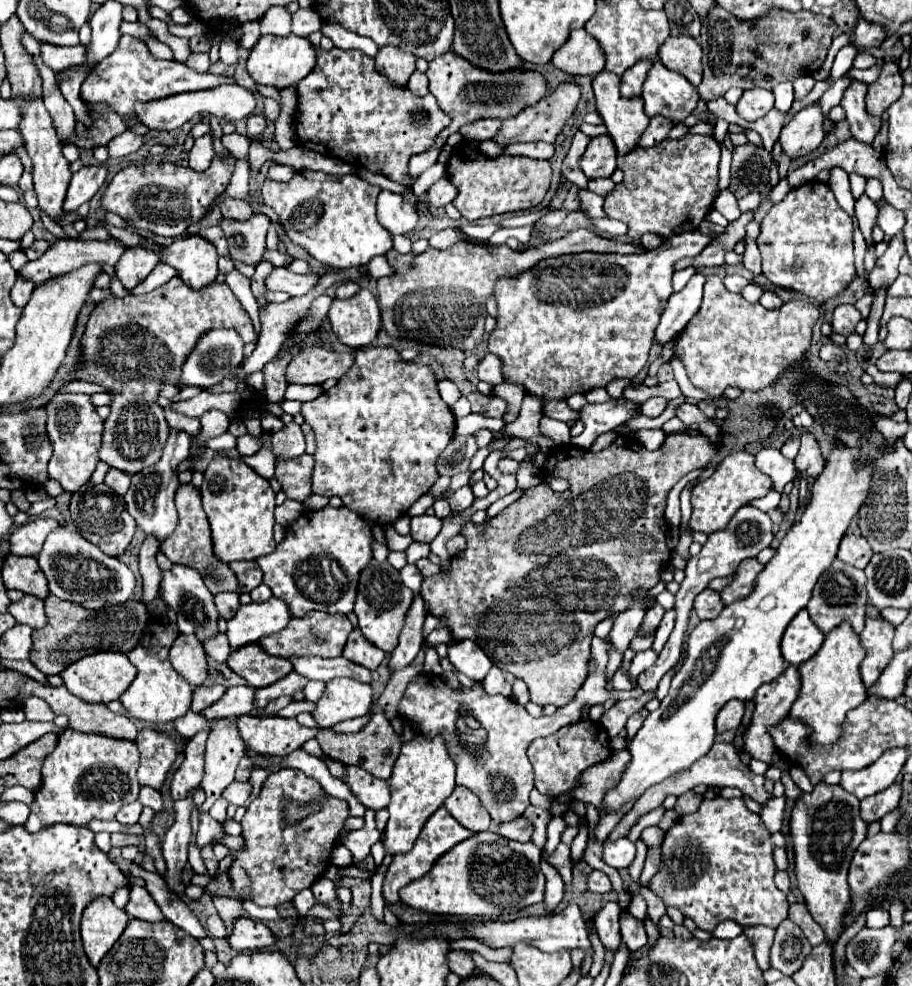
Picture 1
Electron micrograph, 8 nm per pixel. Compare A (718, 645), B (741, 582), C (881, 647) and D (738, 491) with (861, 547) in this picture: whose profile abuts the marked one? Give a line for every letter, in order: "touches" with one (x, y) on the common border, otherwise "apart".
A: touches (839, 544)
B: apart
C: apart
D: apart

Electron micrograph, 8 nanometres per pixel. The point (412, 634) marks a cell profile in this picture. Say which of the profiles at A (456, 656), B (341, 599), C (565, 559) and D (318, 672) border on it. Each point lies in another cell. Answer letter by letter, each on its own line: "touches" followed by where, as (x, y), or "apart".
A: apart
B: apart
C: touches (424, 602)
D: apart

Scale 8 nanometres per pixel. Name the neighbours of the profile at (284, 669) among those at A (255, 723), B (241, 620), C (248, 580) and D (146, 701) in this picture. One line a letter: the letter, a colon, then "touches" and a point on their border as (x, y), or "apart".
A: apart
B: touches (244, 645)
C: apart
D: apart

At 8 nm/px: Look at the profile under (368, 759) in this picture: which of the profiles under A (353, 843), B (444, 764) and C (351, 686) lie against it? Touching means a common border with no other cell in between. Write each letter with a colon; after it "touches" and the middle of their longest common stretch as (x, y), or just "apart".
A: apart
B: touches (395, 760)
C: touches (325, 727)

